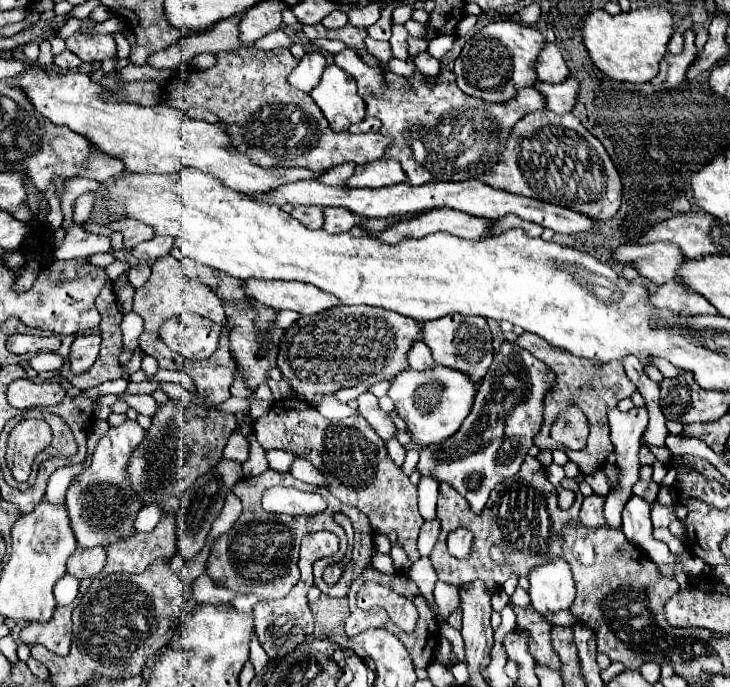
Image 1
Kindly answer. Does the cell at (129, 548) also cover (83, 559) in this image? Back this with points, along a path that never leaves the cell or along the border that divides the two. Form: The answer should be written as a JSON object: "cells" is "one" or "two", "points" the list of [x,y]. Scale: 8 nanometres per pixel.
{"cells":"two","points":[[101,572],[103,571],[103,568],[105,567],[107,561],[106,549]]}

